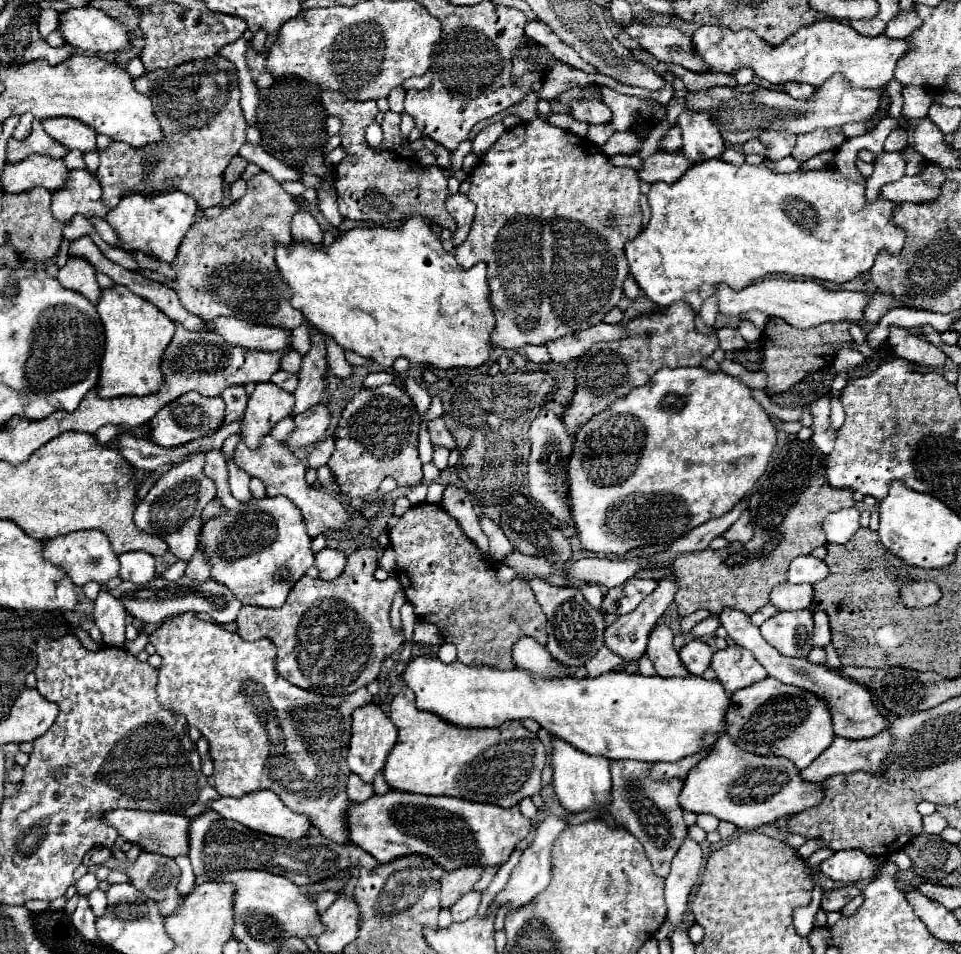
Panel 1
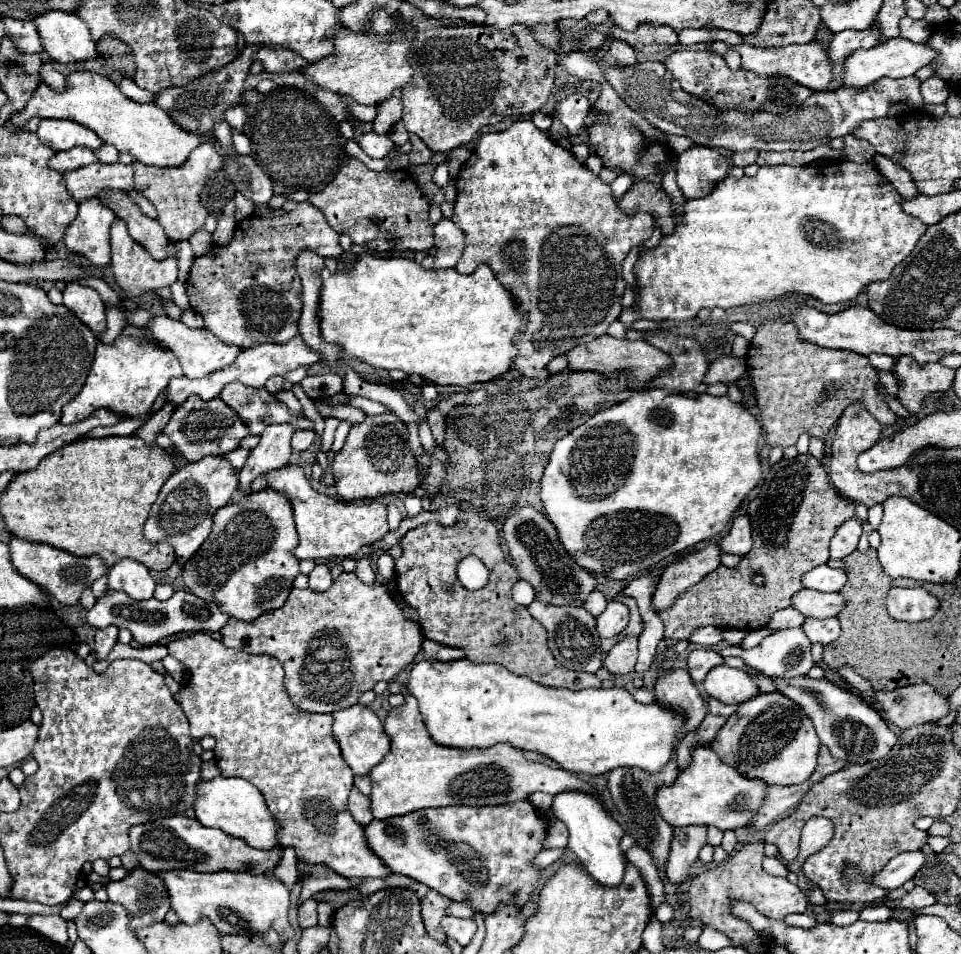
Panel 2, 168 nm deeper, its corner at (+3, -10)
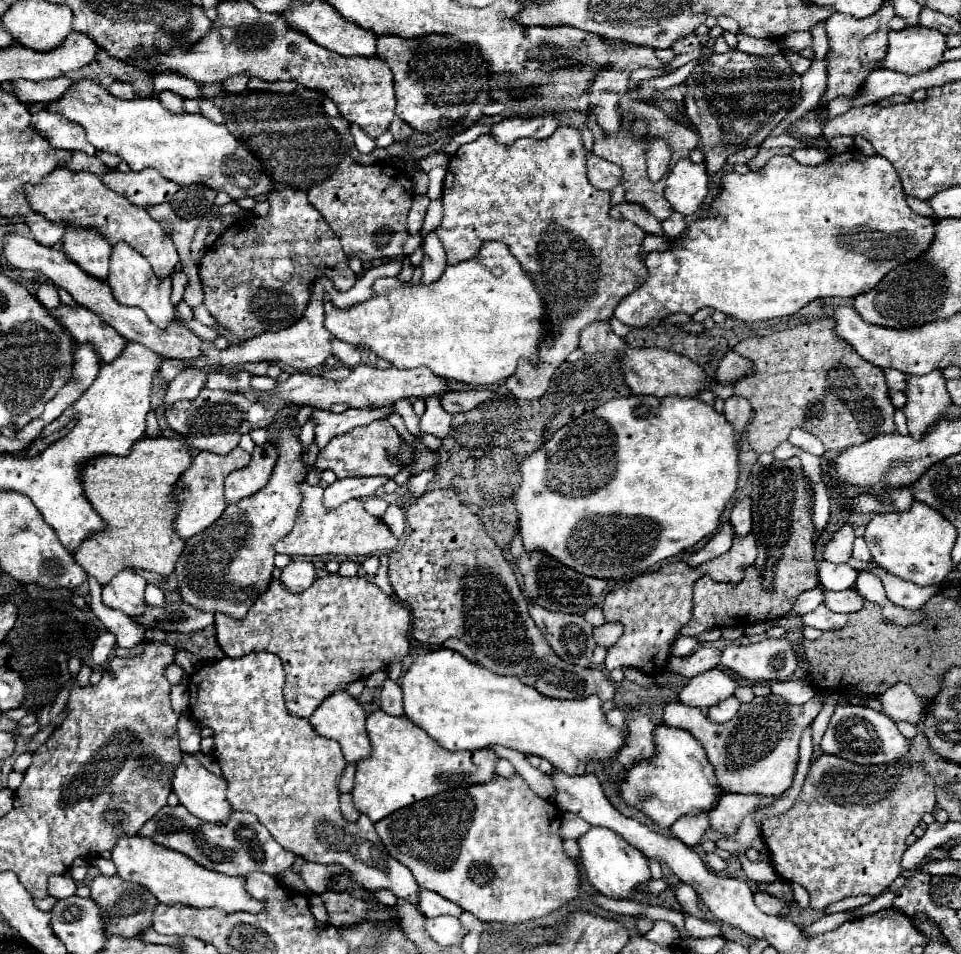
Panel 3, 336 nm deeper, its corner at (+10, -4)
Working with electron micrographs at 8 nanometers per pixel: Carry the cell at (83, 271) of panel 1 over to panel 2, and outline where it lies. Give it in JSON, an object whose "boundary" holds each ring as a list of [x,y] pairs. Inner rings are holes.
{"boundary":[[[67,283],[63,291],[63,305],[73,311],[95,335],[105,331],[105,303],[95,289],[79,283]]]}

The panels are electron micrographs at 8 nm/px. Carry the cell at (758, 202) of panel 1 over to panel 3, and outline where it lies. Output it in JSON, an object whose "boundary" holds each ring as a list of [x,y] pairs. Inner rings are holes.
{"boundary":[[[852,149],[852,151],[846,151],[842,155],[834,155],[834,159],[828,159],[816,167],[800,165],[794,157],[782,155],[782,157],[772,157],[760,171],[748,171],[746,175],[740,175],[734,171],[724,173],[720,179],[720,193],[706,207],[706,213],[708,215],[690,221],[686,233],[682,233],[676,239],[670,239],[670,247],[666,251],[652,251],[646,255],[644,265],[648,269],[648,279],[618,303],[618,307],[614,311],[616,319],[620,319],[628,327],[644,327],[652,319],[660,319],[660,317],[666,317],[670,313],[694,315],[702,307],[712,307],[712,309],[718,309],[730,317],[750,321],[750,323],[766,321],[772,317],[792,315],[798,309],[802,309],[804,305],[808,305],[810,301],[820,299],[820,297],[854,297],[858,293],[872,289],[894,267],[898,267],[910,259],[920,257],[928,249],[928,245],[934,237],[934,221],[930,217],[922,217],[922,215],[914,213],[906,205],[906,199],[902,193],[902,183],[898,181],[898,175],[896,175],[894,167],[890,165],[890,161],[886,161],[880,155],[866,157],[860,149]]]}

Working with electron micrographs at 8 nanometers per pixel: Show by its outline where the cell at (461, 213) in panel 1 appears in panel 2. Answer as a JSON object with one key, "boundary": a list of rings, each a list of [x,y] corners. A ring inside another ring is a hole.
{"boundary":[[[449,219],[439,221],[433,229],[433,235],[437,247],[433,269],[453,269],[461,259],[465,237],[461,235],[461,231],[457,231],[457,227]]]}

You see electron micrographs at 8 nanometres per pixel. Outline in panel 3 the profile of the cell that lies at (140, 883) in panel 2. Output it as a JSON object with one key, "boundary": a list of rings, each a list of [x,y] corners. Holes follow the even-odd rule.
{"boundary":[[[98,875],[92,885],[92,899],[104,907],[104,917],[106,917],[106,933],[108,935],[122,935],[122,937],[134,937],[138,935],[142,929],[148,929],[152,927],[152,913],[154,913],[154,905],[158,903],[158,899],[142,889],[142,885],[134,885],[134,883],[128,883],[124,879],[120,879],[118,875],[114,877],[106,877],[106,875]]]}

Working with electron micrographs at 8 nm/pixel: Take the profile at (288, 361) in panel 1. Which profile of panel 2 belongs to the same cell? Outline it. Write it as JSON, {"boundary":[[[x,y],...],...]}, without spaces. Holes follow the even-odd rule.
{"boundary":[[[333,371],[321,375],[307,375],[301,381],[301,387],[311,399],[329,399],[343,389],[343,377]]]}

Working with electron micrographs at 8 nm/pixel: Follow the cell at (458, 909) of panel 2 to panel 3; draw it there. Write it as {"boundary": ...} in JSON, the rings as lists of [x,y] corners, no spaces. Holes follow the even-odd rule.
{"boundary":[[[418,889],[418,907],[422,909],[422,913],[426,917],[438,917],[441,915],[450,915],[459,918],[462,915],[462,909],[455,903],[450,903],[448,899],[426,891],[426,889]]]}

